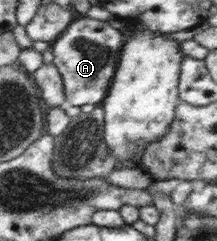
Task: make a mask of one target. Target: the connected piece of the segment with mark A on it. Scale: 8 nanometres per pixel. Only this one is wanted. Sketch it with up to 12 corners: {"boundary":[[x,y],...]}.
{"boundary":[[84,16],[50,46],[66,105],[107,96],[122,34]]}

